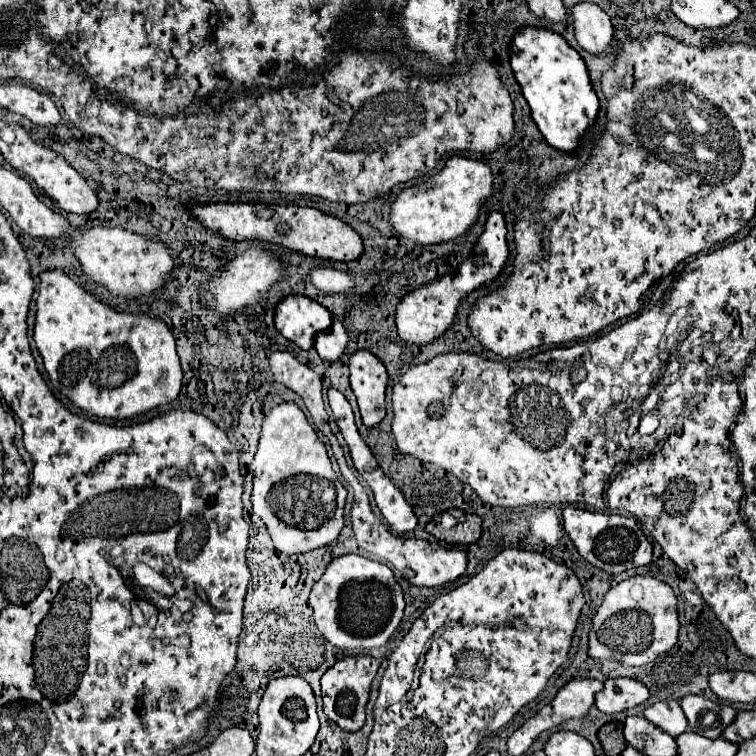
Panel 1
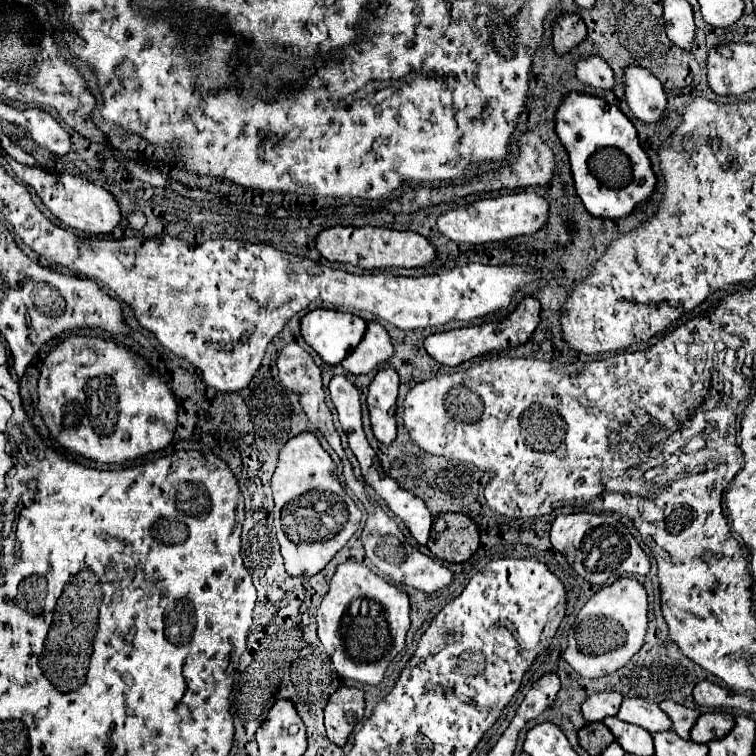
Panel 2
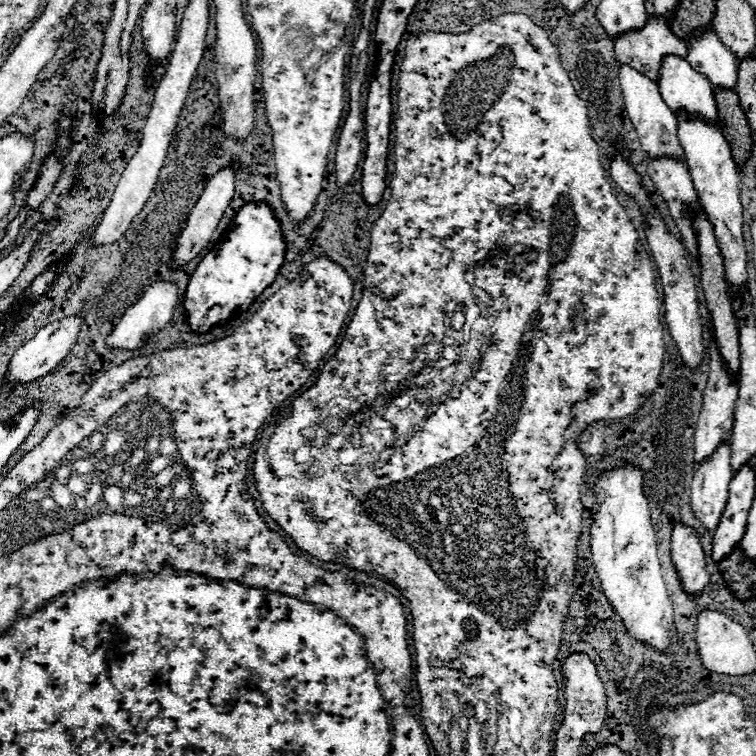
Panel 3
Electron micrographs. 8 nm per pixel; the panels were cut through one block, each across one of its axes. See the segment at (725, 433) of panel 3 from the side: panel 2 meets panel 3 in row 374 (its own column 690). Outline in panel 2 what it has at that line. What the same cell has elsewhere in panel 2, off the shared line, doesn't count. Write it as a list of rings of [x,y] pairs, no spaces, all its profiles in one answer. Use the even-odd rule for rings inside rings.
[[[664,700],[660,704],[660,708],[670,716],[670,720],[674,722],[674,732],[680,736],[680,738],[690,738],[690,728],[694,726],[696,718],[700,716],[698,710],[692,710],[692,708],[686,708],[682,704],[676,704],[672,700]]]

